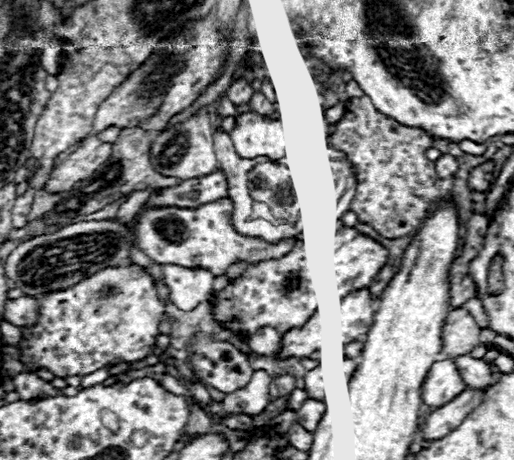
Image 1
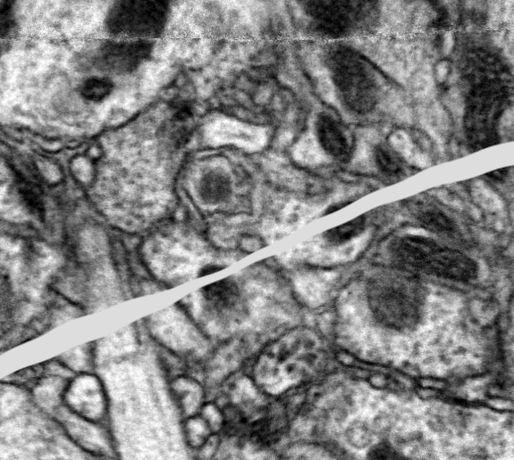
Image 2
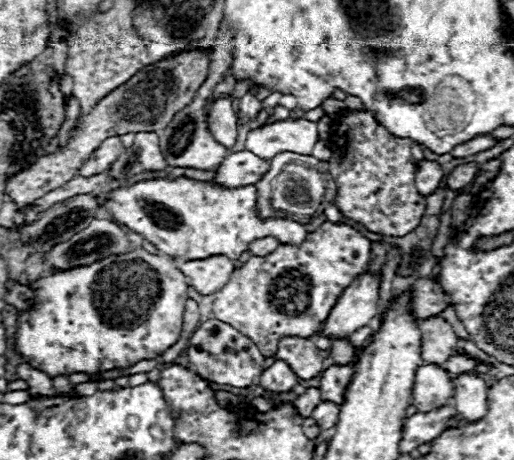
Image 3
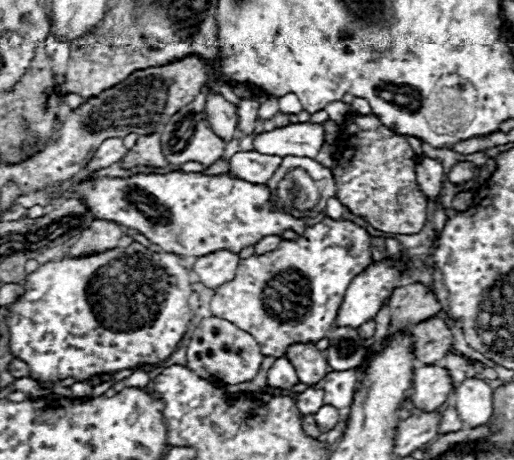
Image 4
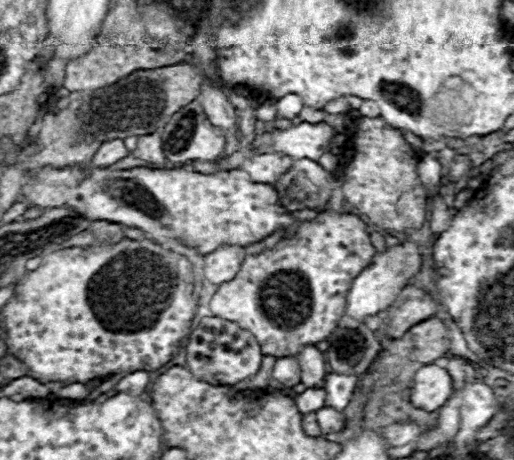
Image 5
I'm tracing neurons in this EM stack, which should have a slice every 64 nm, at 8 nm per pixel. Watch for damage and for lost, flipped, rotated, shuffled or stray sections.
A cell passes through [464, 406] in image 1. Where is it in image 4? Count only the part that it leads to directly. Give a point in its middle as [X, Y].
[410, 435]

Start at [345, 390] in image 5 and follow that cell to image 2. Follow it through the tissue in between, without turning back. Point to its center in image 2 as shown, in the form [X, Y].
[188, 394]

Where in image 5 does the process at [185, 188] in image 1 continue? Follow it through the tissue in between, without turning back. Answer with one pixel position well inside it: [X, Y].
[266, 169]

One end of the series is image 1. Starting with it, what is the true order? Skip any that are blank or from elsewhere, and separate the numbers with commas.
1, 2, 3, 4, 5

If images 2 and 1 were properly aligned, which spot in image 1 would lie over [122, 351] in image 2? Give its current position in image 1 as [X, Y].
[407, 337]

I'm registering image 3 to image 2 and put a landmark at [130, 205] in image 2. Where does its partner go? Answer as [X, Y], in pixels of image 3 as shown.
[381, 211]

